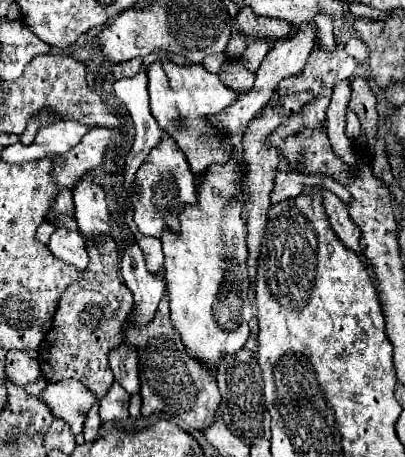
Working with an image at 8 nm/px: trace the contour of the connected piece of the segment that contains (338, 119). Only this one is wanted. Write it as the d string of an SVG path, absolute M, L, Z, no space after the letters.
M342 79L334 85L334 95L328 105L326 121L328 121L328 139L334 147L334 151L344 159L344 163L352 165L356 161L352 149L350 149L350 139L346 137L346 111L348 111L348 101L352 95L352 79Z

